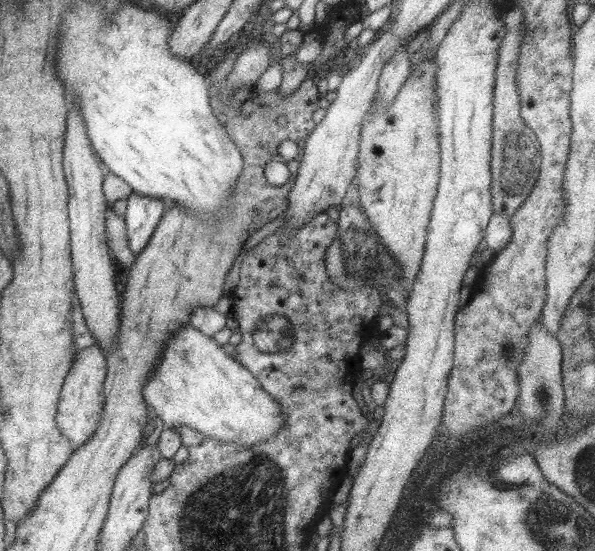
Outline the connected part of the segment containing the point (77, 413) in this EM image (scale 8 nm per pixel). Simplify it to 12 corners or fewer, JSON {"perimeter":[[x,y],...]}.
{"perimeter":[[106,353],[70,366],[57,424],[75,450],[102,420]]}

